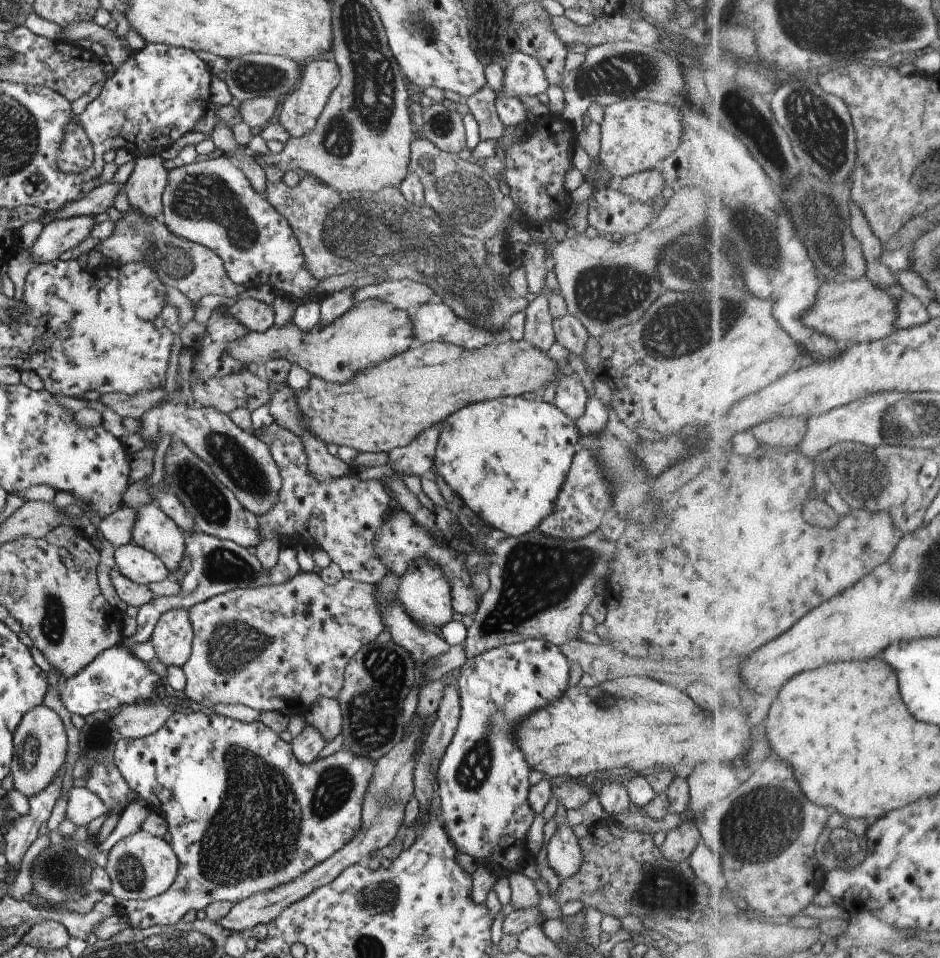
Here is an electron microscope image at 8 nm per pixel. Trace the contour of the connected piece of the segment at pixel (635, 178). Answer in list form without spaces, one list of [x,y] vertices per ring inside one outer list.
[[[657,168],[642,171],[622,179],[619,192],[643,203],[651,203],[665,187],[665,180]]]

